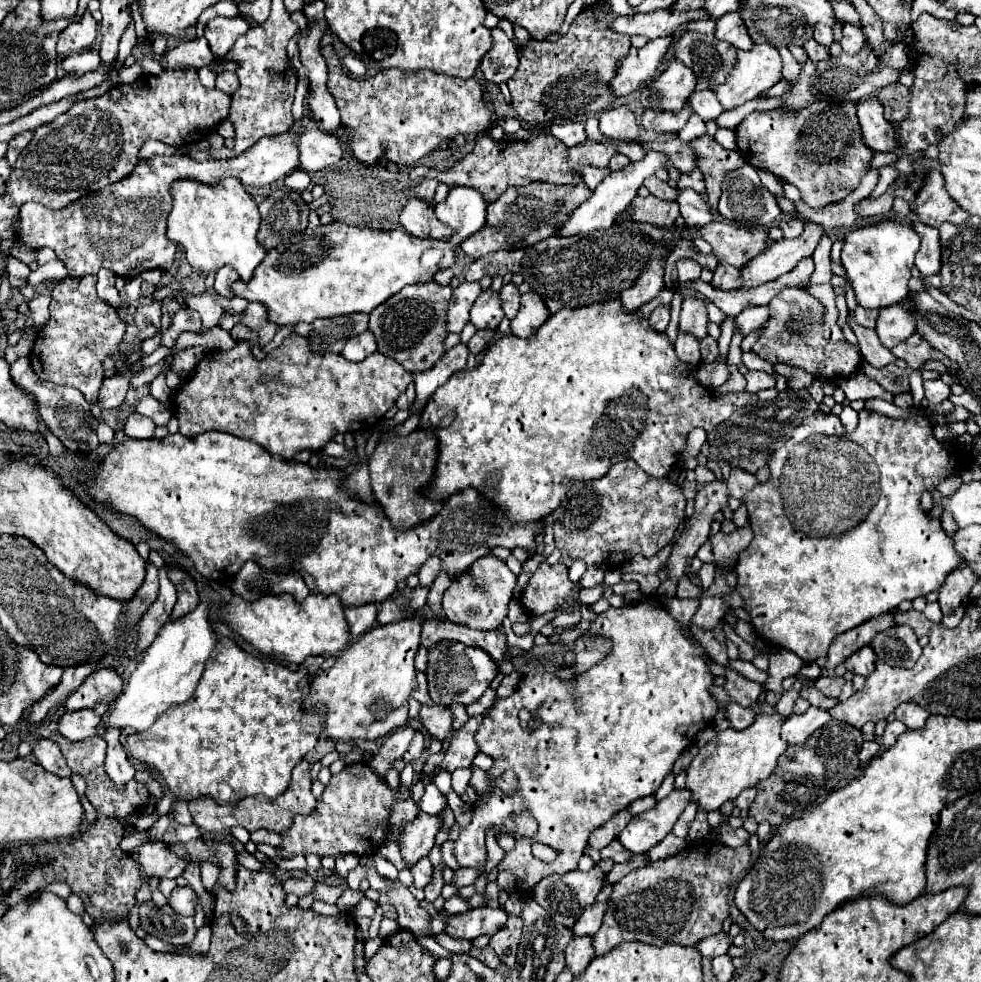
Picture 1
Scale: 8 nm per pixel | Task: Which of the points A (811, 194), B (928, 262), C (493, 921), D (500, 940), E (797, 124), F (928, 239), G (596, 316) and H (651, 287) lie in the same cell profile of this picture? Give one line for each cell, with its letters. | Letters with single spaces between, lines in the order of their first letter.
A E
B F
C
D
G
H

